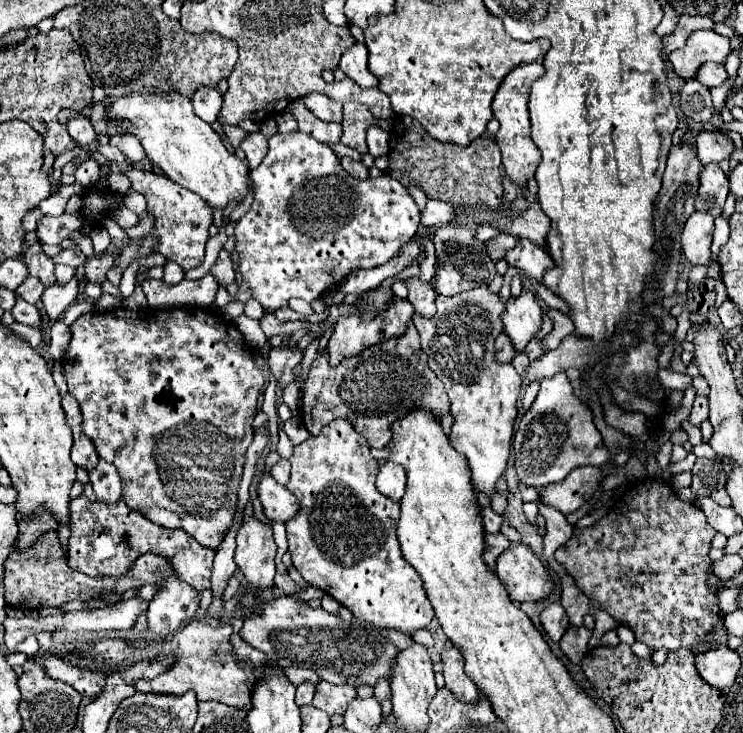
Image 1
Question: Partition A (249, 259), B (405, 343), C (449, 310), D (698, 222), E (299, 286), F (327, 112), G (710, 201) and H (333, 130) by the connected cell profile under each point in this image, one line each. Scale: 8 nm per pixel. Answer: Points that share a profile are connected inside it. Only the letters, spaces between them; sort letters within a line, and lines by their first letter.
A E
B
C
D
F
G
H

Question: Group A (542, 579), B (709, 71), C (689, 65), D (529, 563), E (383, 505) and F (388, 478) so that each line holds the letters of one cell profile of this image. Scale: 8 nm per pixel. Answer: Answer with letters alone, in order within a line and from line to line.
A D
B
C
E
F

